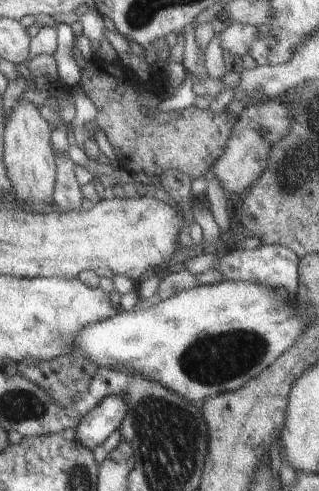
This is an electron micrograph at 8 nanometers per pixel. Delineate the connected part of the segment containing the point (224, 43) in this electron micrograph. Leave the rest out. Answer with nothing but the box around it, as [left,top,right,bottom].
[219,22,259,58]

